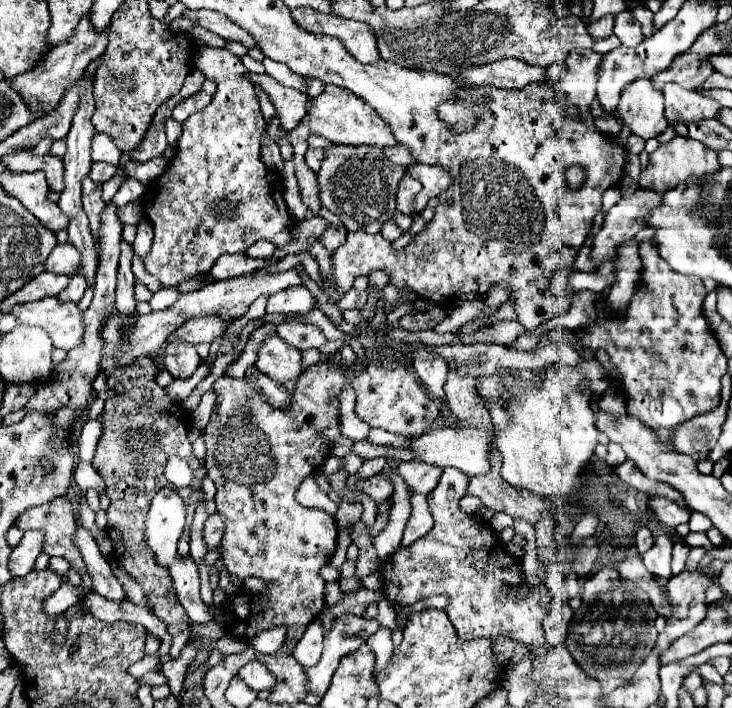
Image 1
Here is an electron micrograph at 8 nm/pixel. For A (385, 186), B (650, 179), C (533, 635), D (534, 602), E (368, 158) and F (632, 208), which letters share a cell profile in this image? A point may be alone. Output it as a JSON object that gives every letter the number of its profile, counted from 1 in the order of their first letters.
{"A":1,"B":2,"C":3,"D":3,"E":1,"F":4}

